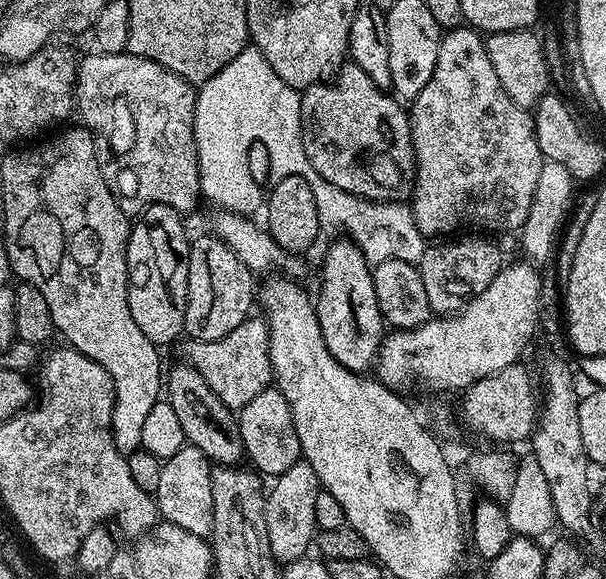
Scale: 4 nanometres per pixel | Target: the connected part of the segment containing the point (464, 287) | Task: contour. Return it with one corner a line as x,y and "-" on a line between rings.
470,233
465,237
450,237
445,241
438,241
435,247
427,246
422,255
422,259
416,264
420,277
424,281
424,289
428,292
428,305
435,316
445,317
455,314
466,306
467,302
479,295
497,277
499,271
504,266
504,258
498,252
498,247
494,243
489,243
489,238
478,233

